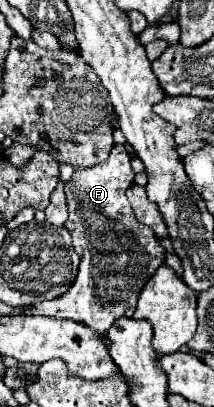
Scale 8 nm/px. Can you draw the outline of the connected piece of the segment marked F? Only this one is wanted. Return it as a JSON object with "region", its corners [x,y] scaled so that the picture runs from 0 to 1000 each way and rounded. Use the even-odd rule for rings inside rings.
{"region":[[[528,356],[500,396],[435,410],[360,415],[304,455],[322,538],[304,558],[341,582],[341,612],[379,627],[369,676],[304,730],[266,740],[192,740],[154,749],[136,774],[220,774],[266,784],[341,784],[416,799],[453,818],[500,818],[565,784],[612,779],[640,730],[678,690],[771,646],[762,607],[715,563],[659,553],[593,494],[593,459],[621,450],[621,415],[584,356]]]}

